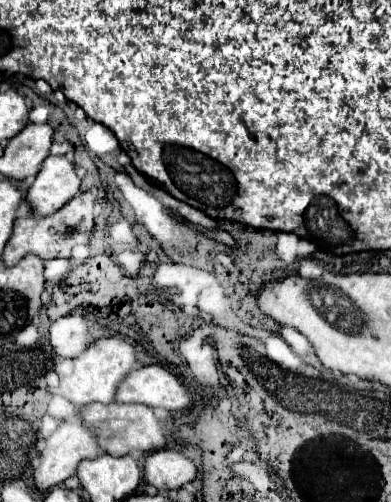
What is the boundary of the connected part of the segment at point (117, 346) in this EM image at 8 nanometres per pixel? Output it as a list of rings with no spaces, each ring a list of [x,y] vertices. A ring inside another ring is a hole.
[[[122,336],[112,338],[100,338],[90,348],[86,348],[78,358],[74,358],[74,368],[68,376],[60,376],[58,388],[52,388],[52,392],[68,398],[76,406],[84,406],[90,402],[114,402],[118,382],[130,374],[130,370],[140,368],[142,364],[136,358],[136,350],[130,342],[126,342]]]

